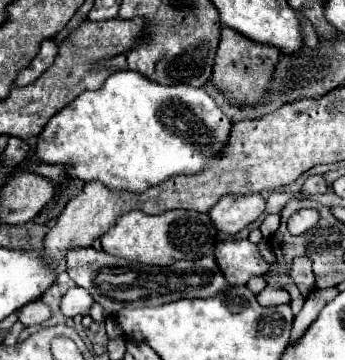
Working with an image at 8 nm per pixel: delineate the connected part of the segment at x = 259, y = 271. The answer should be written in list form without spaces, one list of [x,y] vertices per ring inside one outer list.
[[[222,241],[216,245],[216,261],[226,281],[232,287],[246,285],[252,277],[262,277],[270,271],[270,263],[260,255],[258,247],[244,241]]]

